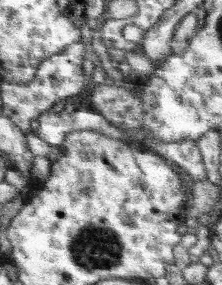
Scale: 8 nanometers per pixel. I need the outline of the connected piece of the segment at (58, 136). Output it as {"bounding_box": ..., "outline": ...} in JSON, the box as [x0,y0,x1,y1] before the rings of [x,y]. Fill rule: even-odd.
{"bounding_box":[35,104,125,146],"outline":[[[87,104],[75,105],[71,112],[66,109],[58,112],[50,109],[42,113],[38,116],[38,129],[35,134],[48,145],[58,146],[64,143],[65,137],[71,131],[82,131],[83,129],[104,133],[108,137],[125,139],[125,133],[120,128]]]}

